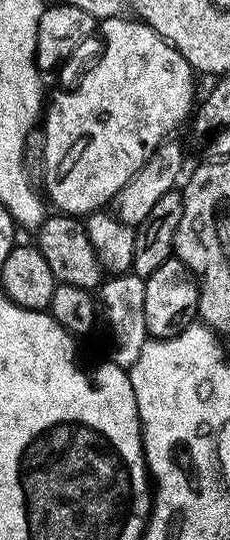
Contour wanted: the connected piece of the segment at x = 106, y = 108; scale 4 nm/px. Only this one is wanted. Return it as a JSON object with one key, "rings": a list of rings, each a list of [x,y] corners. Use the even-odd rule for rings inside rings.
{"rings":[[[124,16],[116,17],[110,21],[104,22],[103,33],[105,29],[105,54],[101,57],[101,62],[86,75],[81,81],[81,86],[74,93],[61,93],[57,98],[52,98],[51,104],[48,106],[47,112],[43,117],[43,130],[46,135],[46,181],[44,192],[49,192],[48,200],[58,205],[62,214],[84,218],[90,213],[100,213],[106,207],[112,206],[117,200],[119,191],[123,191],[123,187],[127,187],[127,183],[131,183],[131,179],[135,179],[135,175],[139,175],[139,171],[143,171],[143,167],[147,163],[147,159],[151,159],[151,155],[155,155],[155,151],[164,145],[167,138],[185,121],[185,112],[189,109],[189,100],[193,97],[193,77],[195,78],[195,70],[186,63],[176,49],[160,37],[150,25],[146,25],[140,19],[132,19],[133,21],[125,21]]]}

